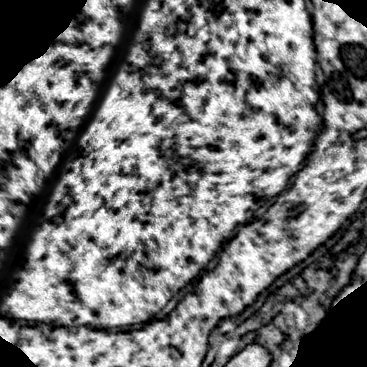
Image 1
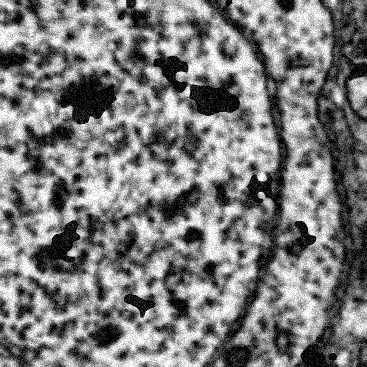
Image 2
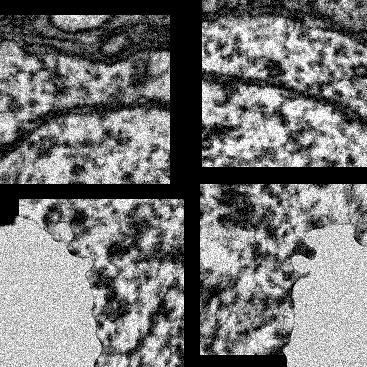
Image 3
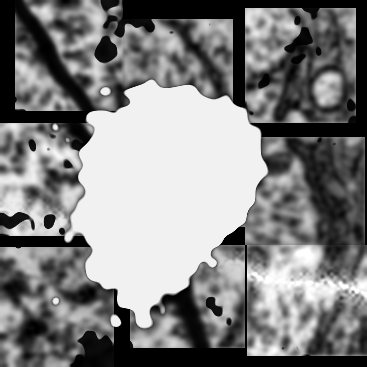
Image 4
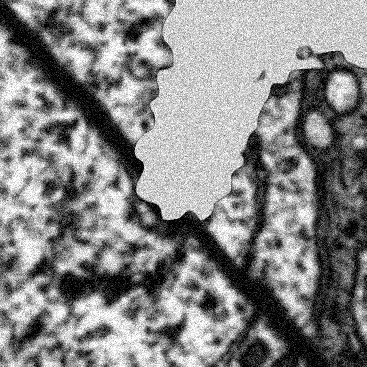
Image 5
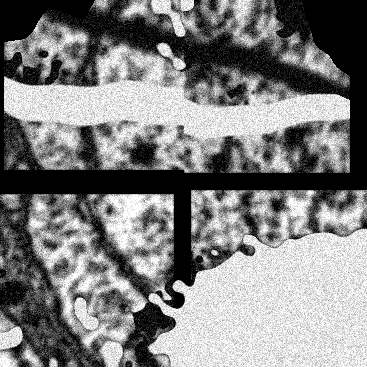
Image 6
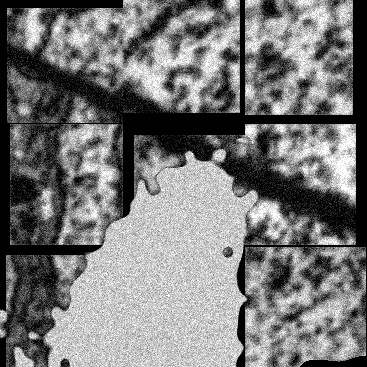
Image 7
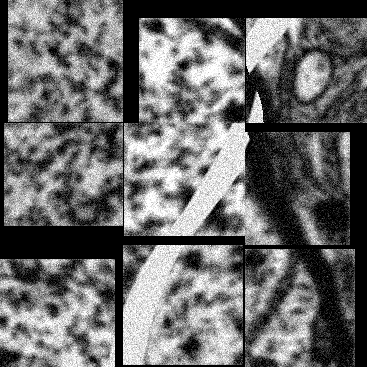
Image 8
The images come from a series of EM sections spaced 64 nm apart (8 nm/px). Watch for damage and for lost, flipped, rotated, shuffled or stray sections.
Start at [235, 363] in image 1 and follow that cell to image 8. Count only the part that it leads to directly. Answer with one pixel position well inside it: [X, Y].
[312, 73]

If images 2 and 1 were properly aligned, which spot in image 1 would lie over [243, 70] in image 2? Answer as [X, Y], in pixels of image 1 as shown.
[131, 297]

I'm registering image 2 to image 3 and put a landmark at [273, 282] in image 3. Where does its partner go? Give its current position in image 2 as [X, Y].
[73, 270]

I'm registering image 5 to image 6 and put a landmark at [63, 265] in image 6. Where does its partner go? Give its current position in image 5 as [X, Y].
[296, 224]

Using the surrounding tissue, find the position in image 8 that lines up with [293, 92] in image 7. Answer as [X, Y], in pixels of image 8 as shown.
[58, 87]

